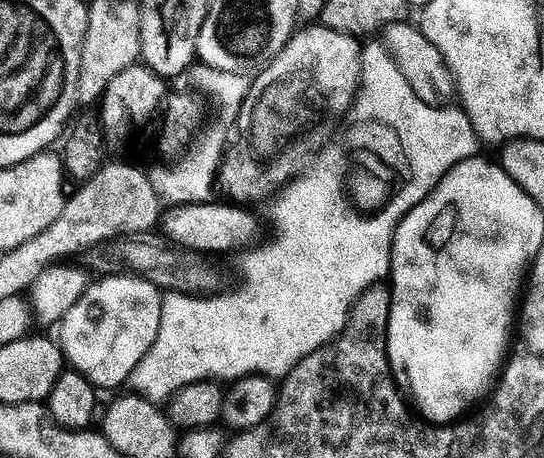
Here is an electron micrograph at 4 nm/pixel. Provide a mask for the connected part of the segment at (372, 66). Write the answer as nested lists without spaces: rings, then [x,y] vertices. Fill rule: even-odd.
[[[366,45],[363,50],[363,65],[360,72],[361,88],[357,91],[356,99],[351,107],[351,118],[354,118],[353,127],[350,130],[342,129],[339,137],[332,144],[325,147],[320,155],[319,164],[301,175],[295,182],[290,182],[280,194],[272,199],[273,206],[273,230],[277,233],[277,239],[269,242],[266,246],[258,245],[256,248],[249,248],[240,256],[241,258],[241,283],[237,290],[230,289],[214,296],[194,296],[192,294],[178,294],[169,292],[164,295],[161,304],[161,323],[159,324],[159,336],[155,344],[143,356],[143,360],[131,372],[127,383],[128,389],[134,394],[141,395],[148,402],[165,404],[172,399],[177,391],[190,386],[196,382],[207,382],[216,380],[221,384],[232,384],[239,378],[249,378],[253,374],[262,374],[265,378],[283,380],[295,367],[311,352],[315,352],[321,346],[332,342],[339,337],[349,323],[349,313],[353,311],[353,306],[361,299],[361,293],[369,286],[376,286],[382,280],[388,279],[391,274],[393,264],[393,236],[397,233],[397,225],[402,222],[409,212],[414,210],[423,200],[427,200],[434,193],[433,190],[449,173],[456,171],[462,162],[469,158],[478,157],[479,139],[471,120],[465,114],[464,109],[442,108],[439,106],[428,106],[415,96],[411,84],[403,76],[403,72],[397,67],[397,62],[391,57],[384,45]],[[357,153],[353,158],[353,167],[349,170],[349,154]]]

